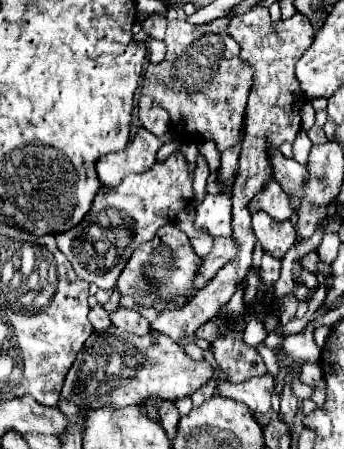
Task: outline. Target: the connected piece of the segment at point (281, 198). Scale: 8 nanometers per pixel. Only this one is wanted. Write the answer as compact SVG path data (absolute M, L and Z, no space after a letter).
M269 180L263 186L263 190L259 194L255 194L255 200L251 200L249 208L251 208L251 214L257 210L263 210L269 216L273 216L275 220L287 220L293 214L291 194L283 192L281 186L275 184L275 180Z

